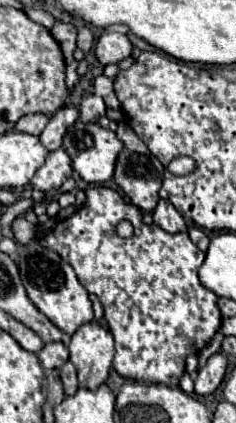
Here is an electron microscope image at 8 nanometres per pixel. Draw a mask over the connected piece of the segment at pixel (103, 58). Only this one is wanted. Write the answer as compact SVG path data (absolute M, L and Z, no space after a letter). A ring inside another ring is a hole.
M106 32L100 36L96 44L96 58L102 66L106 64L118 64L120 60L128 58L132 54L132 42L128 40L126 34L118 32Z

